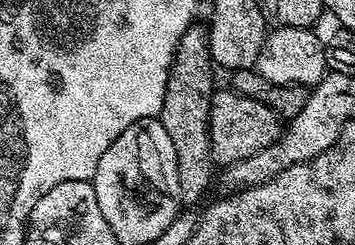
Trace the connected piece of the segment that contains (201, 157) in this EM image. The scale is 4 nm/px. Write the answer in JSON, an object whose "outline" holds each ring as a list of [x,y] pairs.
{"outline":[[[189,24],[176,45],[172,66],[168,69],[162,112],[158,116],[162,128],[166,128],[166,136],[170,136],[170,144],[174,144],[180,200],[188,208],[192,208],[195,202],[200,201],[212,182],[214,184],[214,174],[212,178],[214,163],[208,132],[210,100],[214,93],[212,70],[214,71],[214,63],[208,43],[208,26]]]}

